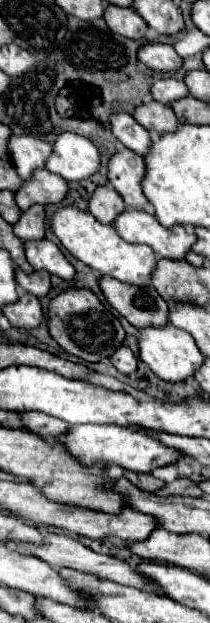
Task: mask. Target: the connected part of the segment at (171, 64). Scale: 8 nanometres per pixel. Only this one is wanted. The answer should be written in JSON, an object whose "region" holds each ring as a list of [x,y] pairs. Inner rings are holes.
{"region":[[[144,44],[138,50],[138,60],[156,72],[174,72],[182,64],[182,58],[170,44]]]}

